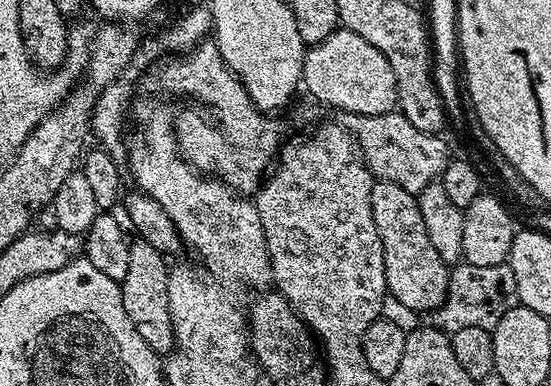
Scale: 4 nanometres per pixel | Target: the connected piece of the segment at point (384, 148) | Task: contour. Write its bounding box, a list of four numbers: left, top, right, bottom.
[342,110,450,194]

